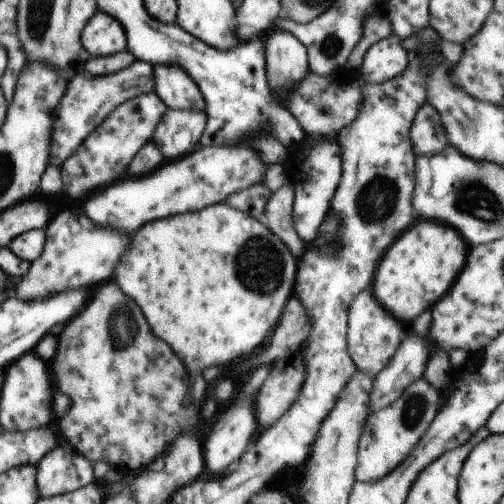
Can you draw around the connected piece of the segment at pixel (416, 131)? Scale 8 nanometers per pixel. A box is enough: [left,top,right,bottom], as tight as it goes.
[410,104,448,156]

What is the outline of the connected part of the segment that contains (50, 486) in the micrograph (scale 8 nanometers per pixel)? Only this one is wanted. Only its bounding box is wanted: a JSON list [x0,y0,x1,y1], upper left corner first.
[36,436,94,499]

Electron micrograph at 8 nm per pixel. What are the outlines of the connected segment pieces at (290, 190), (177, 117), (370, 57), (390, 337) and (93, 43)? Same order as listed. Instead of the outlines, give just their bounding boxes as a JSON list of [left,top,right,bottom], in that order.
[[265,183,308,258],[152,110,206,161],[360,33,411,83],[347,290,406,377],[81,10,127,57]]

